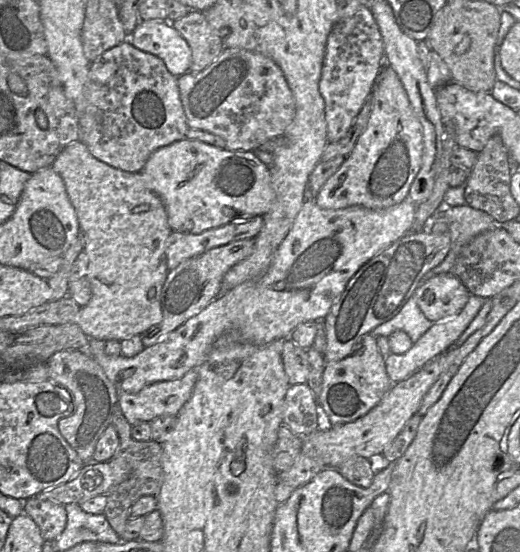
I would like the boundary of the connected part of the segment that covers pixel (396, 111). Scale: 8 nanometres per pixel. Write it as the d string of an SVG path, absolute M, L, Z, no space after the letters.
M383 62L369 97L370 115L365 130L357 139L351 153L340 168L326 181L315 196L315 203L323 209L343 209L361 206L372 210L386 209L408 197L410 186L422 164L423 136L404 87L392 67Z

